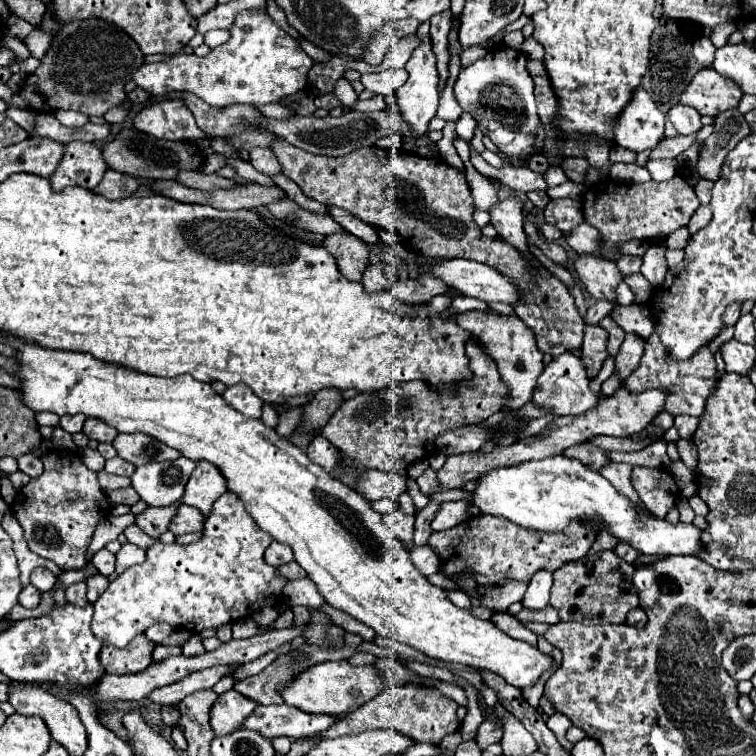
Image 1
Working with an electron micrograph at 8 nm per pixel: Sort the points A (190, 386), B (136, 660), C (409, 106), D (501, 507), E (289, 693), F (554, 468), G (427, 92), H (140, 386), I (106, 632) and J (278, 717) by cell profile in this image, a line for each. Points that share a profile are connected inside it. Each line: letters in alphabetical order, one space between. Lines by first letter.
A H
B
C G
D F
E
I
J

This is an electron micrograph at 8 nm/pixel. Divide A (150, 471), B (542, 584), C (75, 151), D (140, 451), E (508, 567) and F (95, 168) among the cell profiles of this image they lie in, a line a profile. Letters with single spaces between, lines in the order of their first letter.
A
B
C F
D
E

